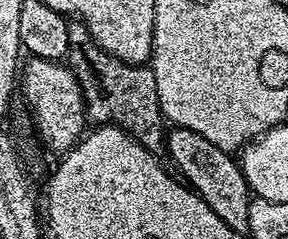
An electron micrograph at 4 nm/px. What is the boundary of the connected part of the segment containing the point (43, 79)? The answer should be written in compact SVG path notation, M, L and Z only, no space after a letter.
M36 58L24 65L19 76L19 92L25 95L29 108L33 111L33 124L41 135L41 144L49 152L64 154L81 139L87 128L85 99L79 82L68 66L55 60Z

